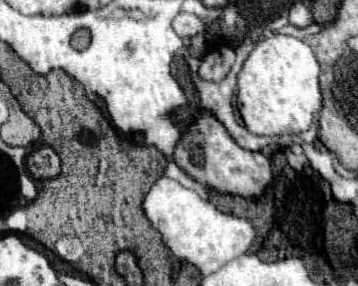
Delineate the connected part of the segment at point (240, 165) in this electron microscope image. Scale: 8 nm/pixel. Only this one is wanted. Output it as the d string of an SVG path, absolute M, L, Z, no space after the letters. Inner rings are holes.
M201 113L197 123L183 135L173 155L175 163L197 183L201 183L209 191L217 191L223 195L241 195L247 199L257 199L273 179L271 161L263 153L253 153L241 149L227 129L209 113Z

